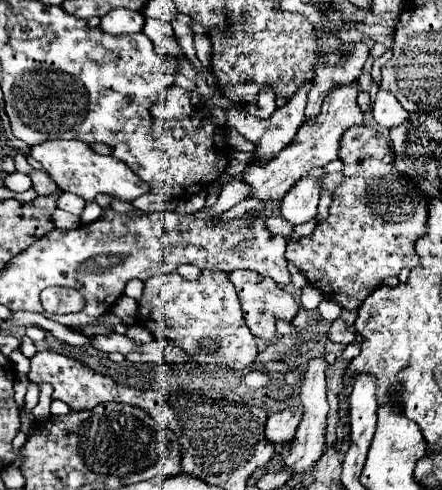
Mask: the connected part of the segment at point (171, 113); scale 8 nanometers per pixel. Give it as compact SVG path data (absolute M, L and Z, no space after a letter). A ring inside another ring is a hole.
M171 85L171 89L167 89L163 93L165 97L155 105L155 117L159 119L183 119L191 113L191 93Z

